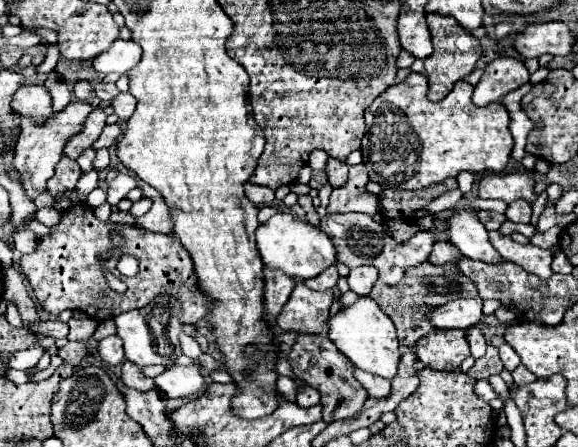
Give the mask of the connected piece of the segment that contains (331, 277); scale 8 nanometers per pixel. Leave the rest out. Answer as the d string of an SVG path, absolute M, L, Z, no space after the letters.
M331 265L331 267L325 269L325 273L321 273L319 277L305 279L303 283L305 283L309 289L313 289L313 291L327 291L327 289L331 289L331 287L337 285L337 279L339 279L337 269L335 269L335 265Z

